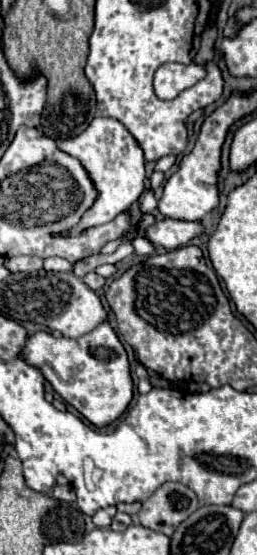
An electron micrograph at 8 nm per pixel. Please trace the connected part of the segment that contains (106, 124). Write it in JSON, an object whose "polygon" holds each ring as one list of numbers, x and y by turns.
{"polygon":[[95,117,81,135,59,141,59,149,81,161,81,165,89,171,89,175,99,191,95,205,83,215,81,223,71,229,71,235,77,235,87,227,95,227,95,225,115,219,119,213,127,211,145,189,143,151,141,151,141,147,137,147,137,141,133,139,133,135,129,135,127,127,117,119]]}

